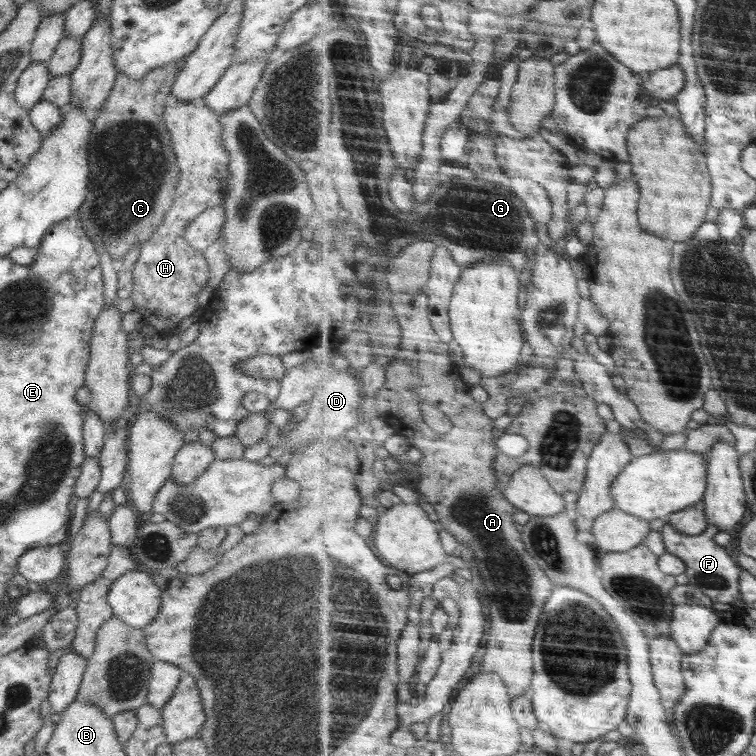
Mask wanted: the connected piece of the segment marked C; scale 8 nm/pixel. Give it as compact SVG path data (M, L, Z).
M171 62L140 80L119 72L104 108L88 112L93 124L88 143L89 183L78 218L98 252L104 249L114 260L123 259L136 242L142 245L150 239L171 207L179 168L163 112L179 69Z

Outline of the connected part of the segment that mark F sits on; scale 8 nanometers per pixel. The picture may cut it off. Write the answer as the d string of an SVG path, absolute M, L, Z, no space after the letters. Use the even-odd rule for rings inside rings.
M668 522L662 530L662 535L667 552L676 554L687 562L688 570L686 574L690 583L713 598L715 602L734 605L742 597L741 578L745 568L734 561L729 548L722 546L715 539L722 531L718 525L711 524L706 532L692 536Z

